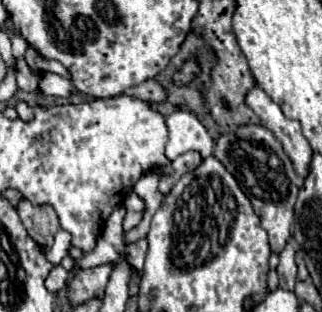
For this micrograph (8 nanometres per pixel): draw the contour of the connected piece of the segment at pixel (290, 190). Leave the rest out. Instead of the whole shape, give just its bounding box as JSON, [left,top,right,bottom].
[213,124,299,254]

